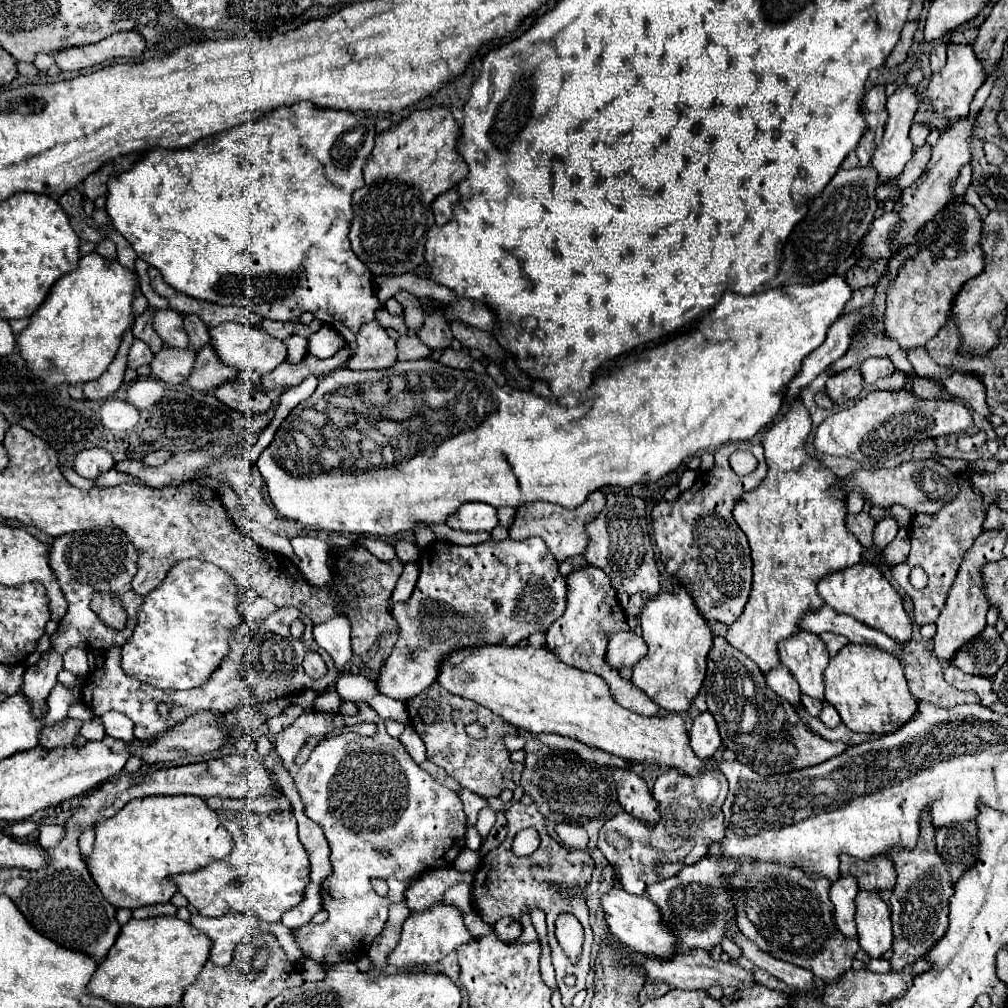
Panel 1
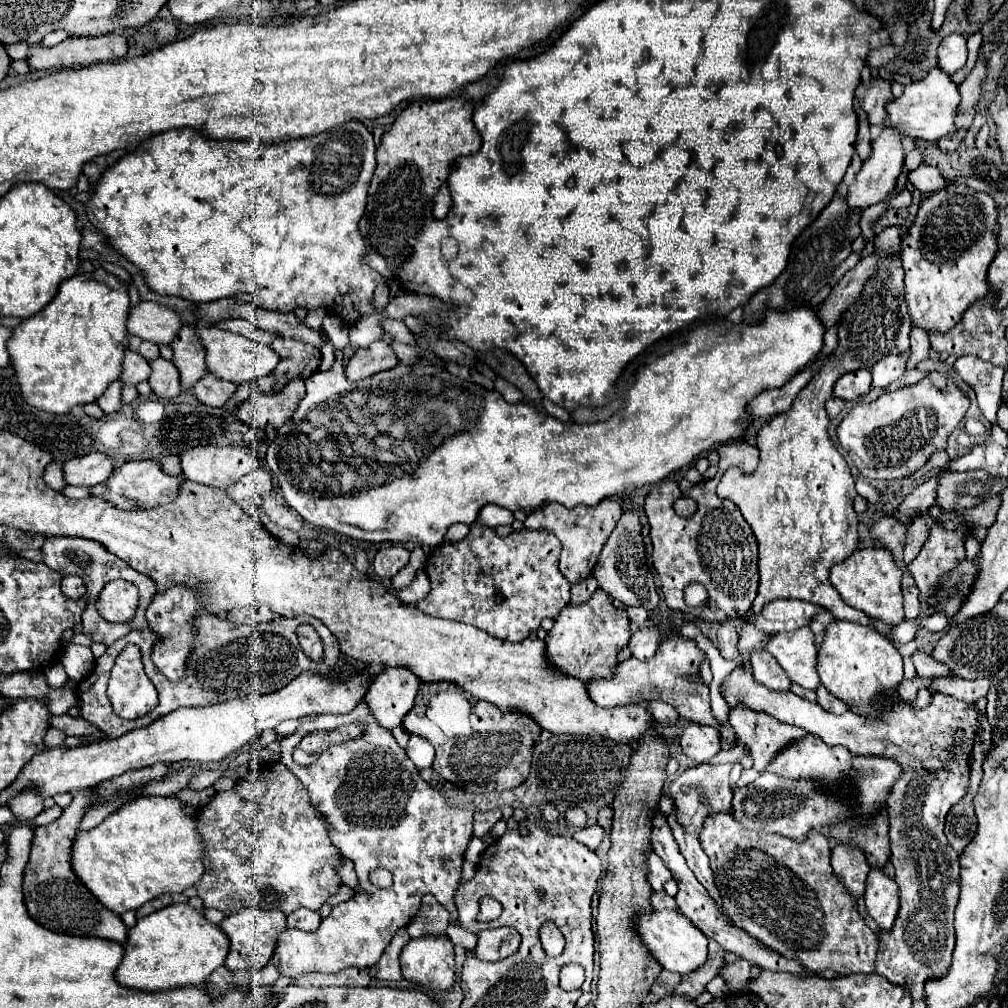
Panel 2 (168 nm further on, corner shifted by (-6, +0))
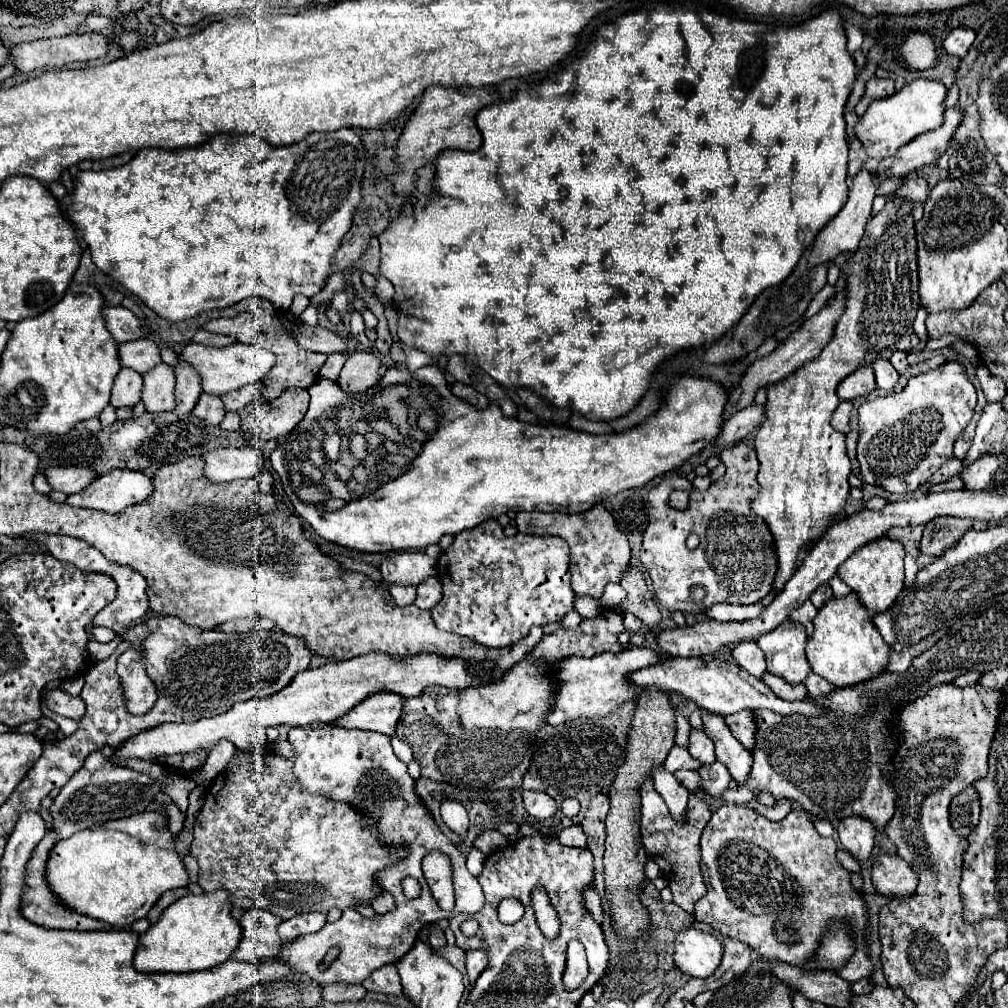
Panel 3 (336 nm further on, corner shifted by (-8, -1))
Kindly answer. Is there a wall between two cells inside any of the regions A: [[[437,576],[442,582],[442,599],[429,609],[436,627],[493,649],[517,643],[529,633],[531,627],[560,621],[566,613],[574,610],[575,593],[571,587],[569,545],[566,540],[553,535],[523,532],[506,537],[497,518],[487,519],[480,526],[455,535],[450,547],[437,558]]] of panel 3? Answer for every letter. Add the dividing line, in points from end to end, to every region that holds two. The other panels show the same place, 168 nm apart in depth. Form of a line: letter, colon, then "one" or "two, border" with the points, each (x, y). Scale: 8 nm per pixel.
A: one

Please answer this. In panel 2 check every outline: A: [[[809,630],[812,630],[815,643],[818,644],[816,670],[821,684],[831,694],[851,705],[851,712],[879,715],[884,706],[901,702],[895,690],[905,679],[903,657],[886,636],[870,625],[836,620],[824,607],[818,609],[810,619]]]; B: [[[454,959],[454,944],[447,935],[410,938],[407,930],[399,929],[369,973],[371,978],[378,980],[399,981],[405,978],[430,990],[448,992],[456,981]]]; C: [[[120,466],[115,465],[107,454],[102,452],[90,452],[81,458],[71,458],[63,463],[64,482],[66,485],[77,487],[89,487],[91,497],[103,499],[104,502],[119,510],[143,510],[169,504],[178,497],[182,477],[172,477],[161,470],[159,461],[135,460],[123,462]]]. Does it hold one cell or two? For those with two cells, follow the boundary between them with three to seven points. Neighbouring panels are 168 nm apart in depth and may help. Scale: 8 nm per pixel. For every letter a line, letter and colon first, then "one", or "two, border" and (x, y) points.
A: two, border (834, 618), (825, 627), (823, 637), (818, 644)
B: two, border (411, 938), (401, 948), (398, 957), (400, 973), (403, 977)
C: two, border (115, 465), (108, 477), (99, 484), (89, 487)

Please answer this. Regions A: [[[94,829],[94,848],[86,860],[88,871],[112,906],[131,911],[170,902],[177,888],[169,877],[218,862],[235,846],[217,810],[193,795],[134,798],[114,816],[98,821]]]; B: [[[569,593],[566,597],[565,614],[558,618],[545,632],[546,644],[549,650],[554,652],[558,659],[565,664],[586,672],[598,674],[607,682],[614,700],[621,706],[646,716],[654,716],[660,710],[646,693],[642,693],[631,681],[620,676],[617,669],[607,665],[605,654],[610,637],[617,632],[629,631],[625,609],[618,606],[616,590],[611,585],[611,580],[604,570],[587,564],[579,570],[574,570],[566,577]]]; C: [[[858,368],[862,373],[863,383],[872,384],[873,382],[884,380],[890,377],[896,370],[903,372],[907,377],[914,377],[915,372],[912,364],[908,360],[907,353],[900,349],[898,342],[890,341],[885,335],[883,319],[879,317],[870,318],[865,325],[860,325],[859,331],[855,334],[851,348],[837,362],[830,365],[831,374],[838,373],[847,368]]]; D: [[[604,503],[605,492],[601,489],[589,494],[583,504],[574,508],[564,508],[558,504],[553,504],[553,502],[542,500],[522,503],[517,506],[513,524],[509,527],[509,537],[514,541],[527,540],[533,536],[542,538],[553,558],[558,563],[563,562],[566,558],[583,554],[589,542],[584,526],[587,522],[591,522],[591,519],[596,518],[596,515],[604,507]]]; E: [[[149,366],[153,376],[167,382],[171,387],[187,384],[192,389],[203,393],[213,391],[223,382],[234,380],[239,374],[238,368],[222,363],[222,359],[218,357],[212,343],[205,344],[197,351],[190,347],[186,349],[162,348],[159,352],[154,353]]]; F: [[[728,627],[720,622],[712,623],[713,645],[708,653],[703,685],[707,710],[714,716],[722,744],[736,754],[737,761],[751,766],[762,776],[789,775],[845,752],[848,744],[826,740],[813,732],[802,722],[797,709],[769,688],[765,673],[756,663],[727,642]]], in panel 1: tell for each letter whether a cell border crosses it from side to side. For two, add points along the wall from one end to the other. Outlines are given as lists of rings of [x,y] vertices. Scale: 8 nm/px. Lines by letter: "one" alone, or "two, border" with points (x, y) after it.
A: one
B: one
C: two, border (858, 368), (869, 356), (885, 356), (897, 369)
D: one
E: two, border (197, 351), (193, 366), (185, 380), (186, 383)
F: one

